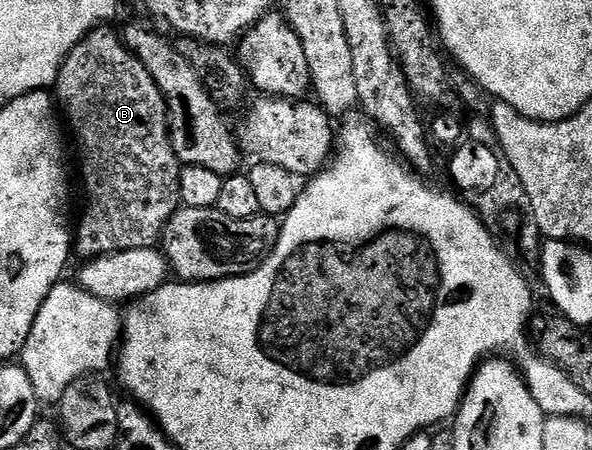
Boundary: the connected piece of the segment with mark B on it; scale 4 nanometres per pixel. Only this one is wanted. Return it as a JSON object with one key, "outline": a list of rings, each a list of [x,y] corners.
{"outline":[[[100,26],[92,30],[82,42],[71,51],[63,62],[59,76],[53,85],[53,96],[57,101],[58,111],[62,119],[71,127],[75,140],[79,143],[79,156],[83,159],[83,192],[87,197],[83,200],[83,213],[79,216],[79,229],[73,232],[73,248],[83,258],[94,258],[96,256],[110,256],[113,252],[124,252],[130,248],[149,248],[160,239],[164,226],[180,207],[179,198],[179,169],[181,167],[177,154],[171,145],[171,129],[167,127],[167,103],[157,86],[153,82],[153,74],[145,70],[145,66],[133,53],[123,45],[123,37],[118,31],[114,32],[111,26]]]}

